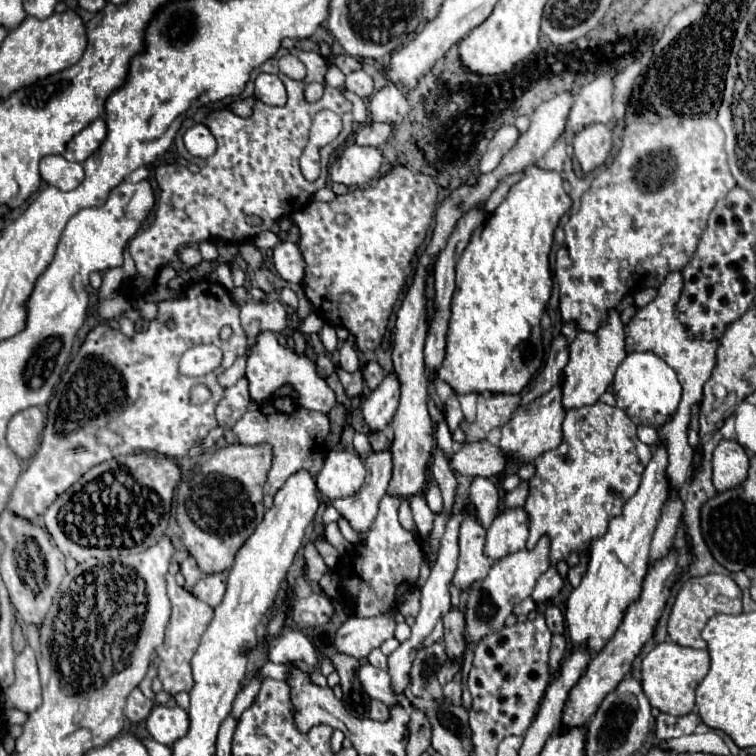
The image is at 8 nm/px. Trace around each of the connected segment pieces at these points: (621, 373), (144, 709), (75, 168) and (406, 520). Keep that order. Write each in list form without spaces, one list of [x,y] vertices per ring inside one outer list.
[[[631,352],[619,364],[613,380],[613,394],[617,408],[621,408],[635,424],[663,426],[669,422],[681,400],[681,384],[675,370],[653,352]]]
[[[135,688],[129,696],[127,696],[127,704],[125,704],[125,716],[131,720],[131,722],[141,722],[145,720],[149,714],[151,714],[151,708],[153,708],[153,700],[145,698],[143,692],[139,688]]]
[[[45,156],[39,164],[41,178],[59,190],[73,190],[77,188],[85,174],[79,162],[69,162],[63,156]]]
[[[401,500],[401,506],[399,506],[399,522],[401,522],[401,526],[405,530],[417,534],[417,526],[415,526],[415,520],[413,520],[413,514],[411,514],[411,508],[409,508],[409,502],[407,500]]]

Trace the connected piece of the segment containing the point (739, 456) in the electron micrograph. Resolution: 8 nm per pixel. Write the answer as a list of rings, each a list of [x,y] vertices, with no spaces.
[[[721,440],[713,452],[713,486],[717,492],[745,482],[749,472],[749,456],[735,440]]]

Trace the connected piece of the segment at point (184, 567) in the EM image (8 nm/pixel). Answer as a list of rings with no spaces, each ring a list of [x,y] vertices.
[[[187,556],[187,558],[181,562],[181,574],[183,574],[183,578],[185,578],[185,588],[187,588],[187,590],[191,590],[191,588],[201,580],[201,576],[203,576],[191,556]]]

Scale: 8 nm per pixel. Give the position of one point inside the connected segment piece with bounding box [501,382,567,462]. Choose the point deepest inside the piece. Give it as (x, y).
(533, 429)

